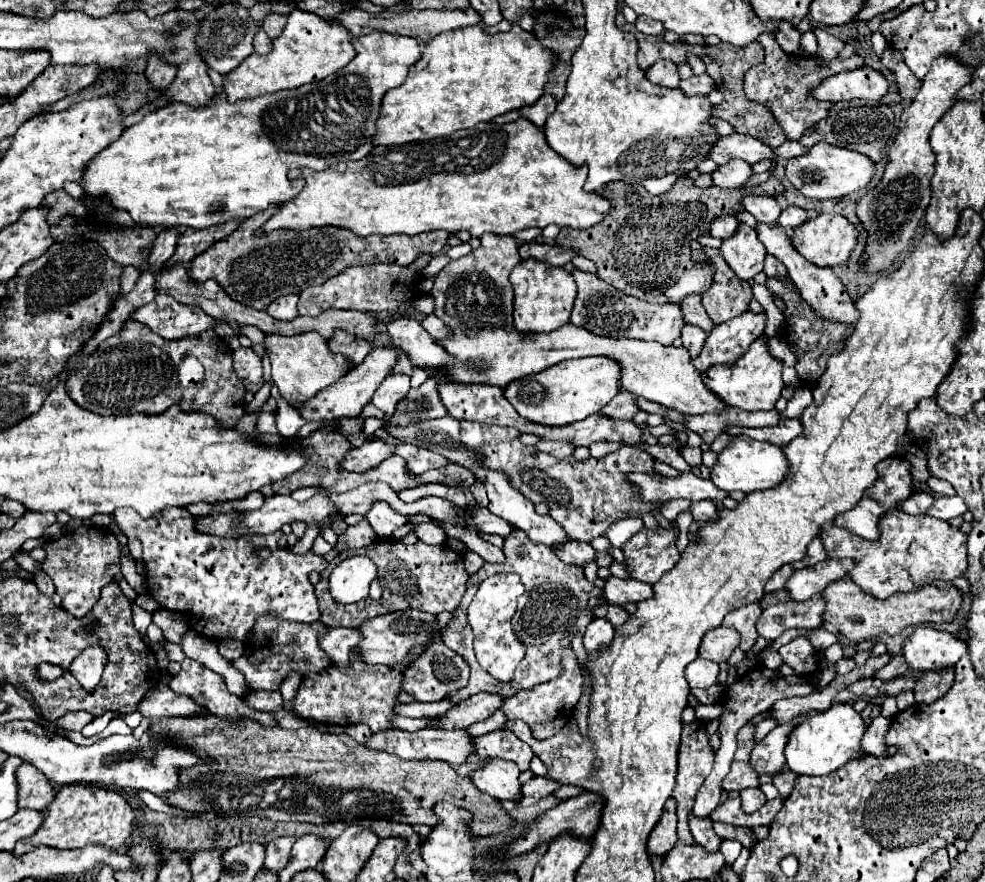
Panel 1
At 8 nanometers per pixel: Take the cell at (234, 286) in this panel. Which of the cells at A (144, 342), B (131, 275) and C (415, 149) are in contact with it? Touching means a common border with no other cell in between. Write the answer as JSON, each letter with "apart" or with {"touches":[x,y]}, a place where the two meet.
{"A":"apart","B":"apart","C":{"touches":[354,232]}}

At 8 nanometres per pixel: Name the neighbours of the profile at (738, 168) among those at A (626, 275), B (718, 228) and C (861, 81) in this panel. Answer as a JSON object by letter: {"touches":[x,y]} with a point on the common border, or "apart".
{"A":{"touches":[726,188]},"B":"apart","C":"apart"}

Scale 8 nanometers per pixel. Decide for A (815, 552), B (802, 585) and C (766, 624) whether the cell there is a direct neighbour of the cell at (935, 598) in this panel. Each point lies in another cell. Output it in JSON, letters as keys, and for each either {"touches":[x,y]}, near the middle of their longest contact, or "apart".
{"A":"apart","B":{"touches":[830,582]},"C":{"touches":[824,607]}}

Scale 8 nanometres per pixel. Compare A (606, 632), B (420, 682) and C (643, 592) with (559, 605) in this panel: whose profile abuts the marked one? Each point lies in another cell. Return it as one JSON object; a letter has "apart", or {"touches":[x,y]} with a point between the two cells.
{"A":{"touches":[587,625]},"B":{"touches":[462,659]},"C":{"touches":[603,596]}}

